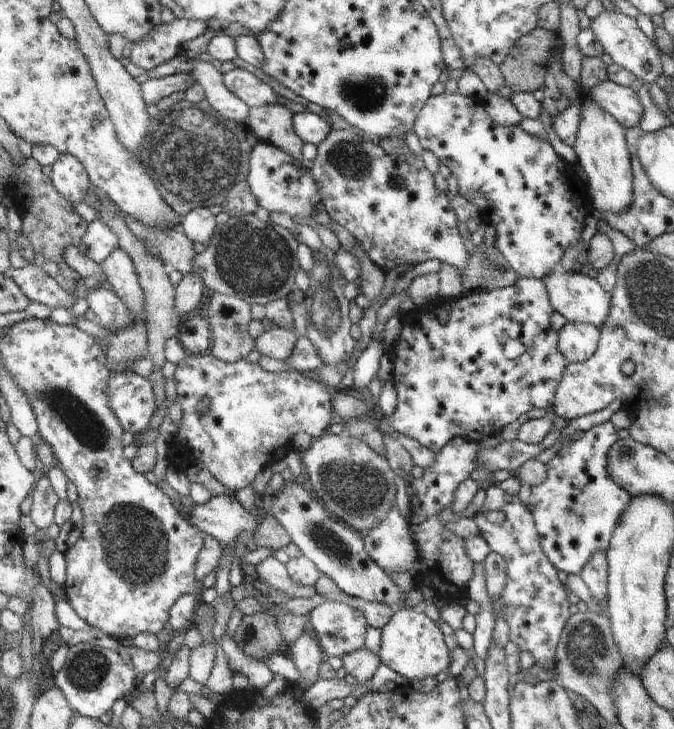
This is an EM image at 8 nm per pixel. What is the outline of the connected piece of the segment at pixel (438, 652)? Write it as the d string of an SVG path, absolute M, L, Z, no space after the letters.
M405 606L382 628L382 642L377 658L381 664L408 680L423 680L448 670L451 655L439 626L421 608L411 609Z

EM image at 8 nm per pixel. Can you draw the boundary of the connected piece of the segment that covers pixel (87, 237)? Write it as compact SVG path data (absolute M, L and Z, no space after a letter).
M100 219L87 223L87 229L78 248L90 260L101 262L120 248L118 235Z

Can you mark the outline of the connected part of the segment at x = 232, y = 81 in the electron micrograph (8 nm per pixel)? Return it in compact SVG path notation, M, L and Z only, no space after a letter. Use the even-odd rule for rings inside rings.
M234 68L224 73L223 83L234 96L245 102L249 108L278 104L278 98L282 97L272 87L246 69Z

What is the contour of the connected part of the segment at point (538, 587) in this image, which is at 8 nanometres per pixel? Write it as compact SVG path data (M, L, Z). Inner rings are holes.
M496 483L485 487L485 493L485 512L501 512L505 519L500 524L494 524L488 522L484 515L476 514L473 520L491 550L497 552L505 562L507 583L499 598L499 604L504 606L500 612L506 615L505 619L510 628L509 640L517 644L521 652L530 652L535 664L550 668L554 665L557 644L570 616L568 590L558 579L557 568L552 566L544 554L532 513L529 507L520 501L518 494L506 493Z

